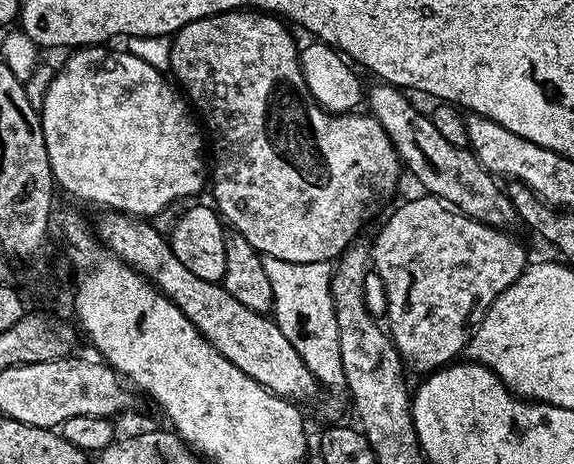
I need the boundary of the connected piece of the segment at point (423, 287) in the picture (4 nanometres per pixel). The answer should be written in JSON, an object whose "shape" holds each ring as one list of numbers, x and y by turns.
{"shape":[[427,193,421,196,421,199,402,204,385,221,376,240,370,243,370,263,384,282,384,299,388,302,386,330,392,336,400,358,411,370,413,367,419,373,431,373,451,364,459,356,456,354,467,348,490,305,507,287,518,281,530,262,530,256,507,230,479,223,457,211,445,199]]}

